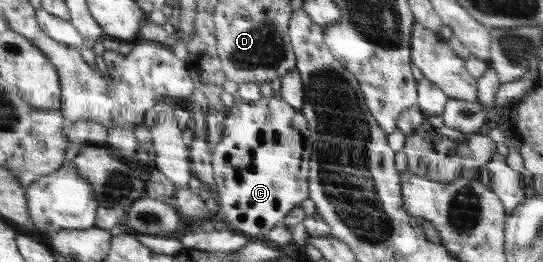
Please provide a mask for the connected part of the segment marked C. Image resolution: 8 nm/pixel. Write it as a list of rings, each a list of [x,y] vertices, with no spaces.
[[[262,96],[259,100],[253,102],[239,100],[236,106],[227,109],[227,115],[221,125],[222,130],[225,128],[222,133],[223,138],[219,139],[217,146],[213,147],[213,154],[211,154],[214,184],[216,185],[214,195],[217,197],[220,211],[225,215],[228,229],[232,232],[239,232],[253,238],[255,236],[267,236],[275,225],[283,224],[287,214],[298,208],[307,198],[307,170],[309,170],[309,156],[311,156],[311,132],[309,132],[306,118],[298,107],[291,106],[283,97],[266,98]]]

